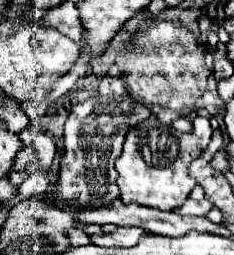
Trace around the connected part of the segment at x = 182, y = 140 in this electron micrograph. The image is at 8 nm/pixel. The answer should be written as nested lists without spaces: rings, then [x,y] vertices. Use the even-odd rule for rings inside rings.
[[[196,117],[194,131],[186,135],[160,129],[160,121],[146,119],[144,123],[136,125],[136,129],[130,129],[122,147],[122,155],[116,159],[116,171],[118,171],[116,183],[120,187],[120,199],[124,201],[124,205],[138,203],[160,211],[172,211],[180,207],[186,201],[192,187],[196,185],[196,181],[188,177],[188,165],[208,145],[212,137],[208,125],[210,125],[208,119]]]

